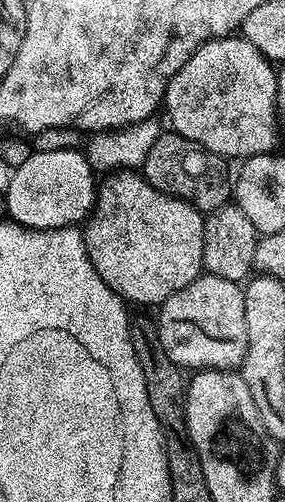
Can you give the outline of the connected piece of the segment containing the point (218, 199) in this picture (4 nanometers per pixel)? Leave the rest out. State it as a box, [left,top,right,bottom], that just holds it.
[142,132,234,212]

